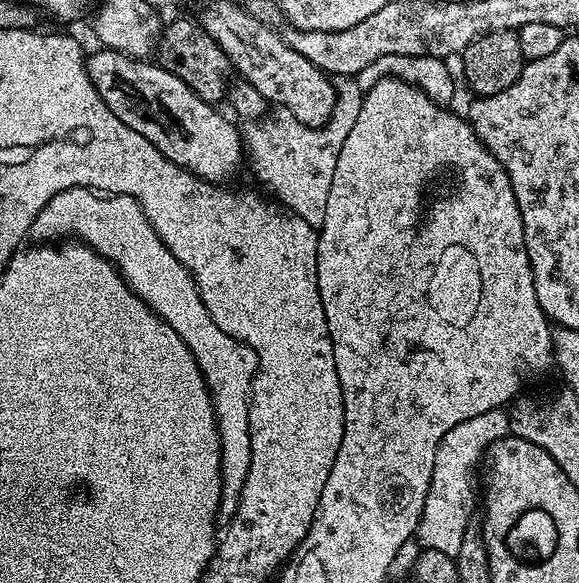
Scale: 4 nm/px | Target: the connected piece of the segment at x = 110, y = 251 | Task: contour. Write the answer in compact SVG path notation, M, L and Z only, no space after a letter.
M70 187L62 189L38 215L32 224L31 236L40 243L52 243L57 239L75 239L77 242L89 245L98 255L102 255L119 269L124 276L124 282L128 284L133 293L137 293L146 304L156 312L190 347L198 367L202 371L204 381L208 384L208 393L212 397L212 406L216 412L216 426L220 432L220 474L222 475L222 509L225 514L231 515L236 512L242 487L246 487L246 475L252 474L252 430L250 429L250 403L252 397L252 380L256 377L258 367L258 355L246 343L226 335L218 323L214 323L212 311L206 307L204 295L198 291L194 283L192 273L186 271L174 255L170 255L170 247L162 243L162 239L154 231L150 219L142 211L142 207L136 198L130 195L122 195L113 192L105 195L100 191L83 189L82 187Z

